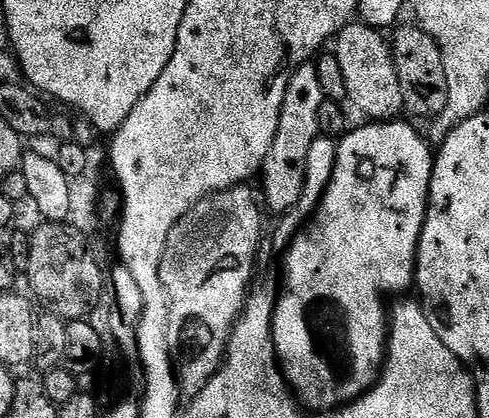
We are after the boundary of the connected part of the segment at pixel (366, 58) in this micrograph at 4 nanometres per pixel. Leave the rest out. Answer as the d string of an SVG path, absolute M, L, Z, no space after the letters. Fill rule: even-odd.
M348 23L333 38L333 54L344 76L346 96L361 107L368 119L382 123L404 112L401 83L395 70L395 55L382 32L362 23Z

